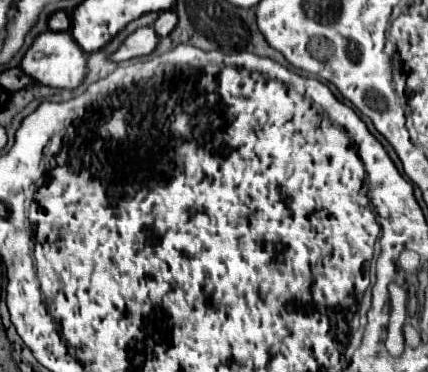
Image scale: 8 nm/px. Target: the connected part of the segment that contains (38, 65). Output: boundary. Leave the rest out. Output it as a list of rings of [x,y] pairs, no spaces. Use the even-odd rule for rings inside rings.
[[[51,30],[37,36],[33,46],[23,56],[21,70],[27,72],[31,78],[35,78],[39,84],[53,86],[53,88],[65,88],[65,90],[75,90],[77,86],[81,86],[89,72],[87,54],[73,40],[71,32],[51,32]]]

